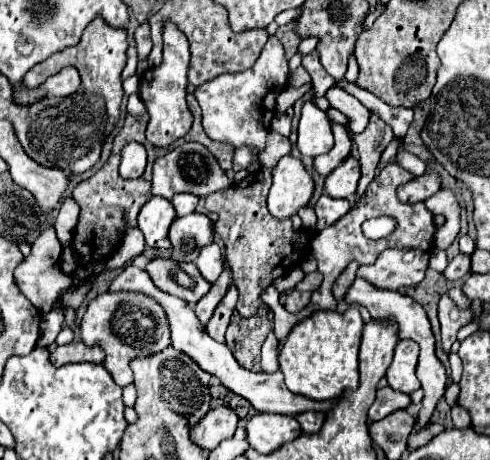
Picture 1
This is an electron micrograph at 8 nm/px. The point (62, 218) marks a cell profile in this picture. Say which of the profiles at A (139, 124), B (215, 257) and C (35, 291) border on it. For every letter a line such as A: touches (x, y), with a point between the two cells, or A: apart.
A: touches (76, 220)
B: apart
C: touches (57, 237)

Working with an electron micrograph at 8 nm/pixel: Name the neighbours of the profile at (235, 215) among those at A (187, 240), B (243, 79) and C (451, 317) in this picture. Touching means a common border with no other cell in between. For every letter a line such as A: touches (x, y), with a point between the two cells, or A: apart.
A: touches (213, 231)
B: touches (265, 143)
C: apart

